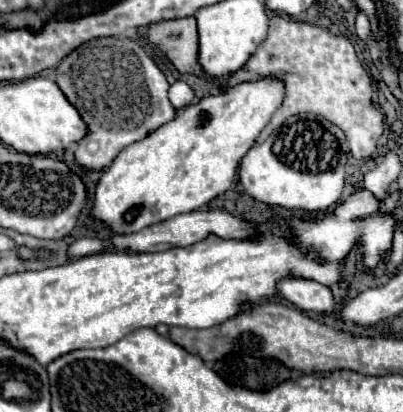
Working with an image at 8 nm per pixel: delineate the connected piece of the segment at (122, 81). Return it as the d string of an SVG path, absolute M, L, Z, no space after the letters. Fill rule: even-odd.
M107 37L85 43L57 67L57 85L89 125L87 139L75 151L75 161L87 169L109 167L123 147L141 141L177 115L167 99L165 75L131 39Z

